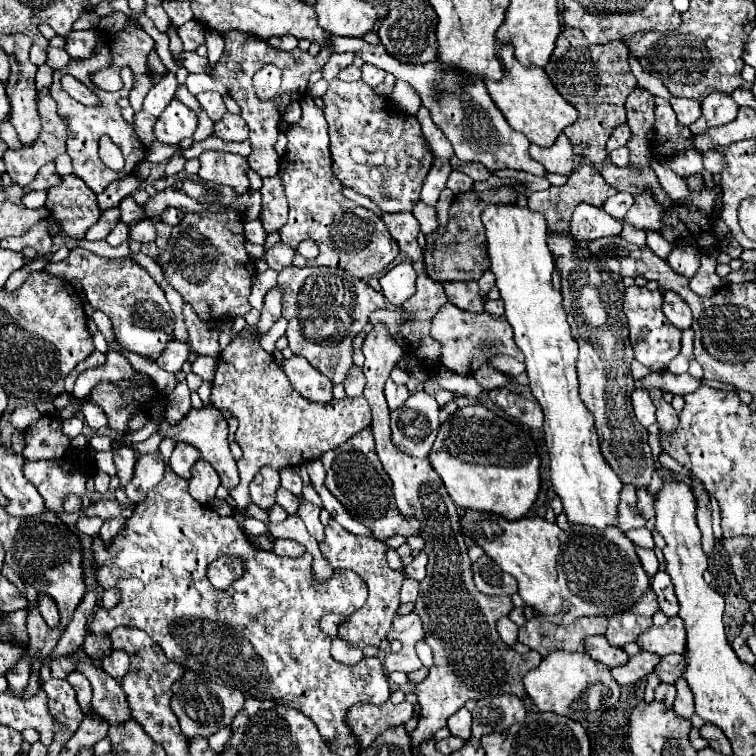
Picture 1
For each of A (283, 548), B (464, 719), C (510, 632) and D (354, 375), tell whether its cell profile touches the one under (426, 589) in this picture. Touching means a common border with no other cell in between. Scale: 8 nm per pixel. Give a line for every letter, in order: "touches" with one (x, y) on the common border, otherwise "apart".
A: apart
B: touches (452, 714)
C: touches (499, 633)
D: touches (364, 381)

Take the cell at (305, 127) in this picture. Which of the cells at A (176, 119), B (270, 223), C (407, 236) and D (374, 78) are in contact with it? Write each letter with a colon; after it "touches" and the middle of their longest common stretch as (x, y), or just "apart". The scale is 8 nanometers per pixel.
A: apart
B: touches (287, 200)
C: touches (391, 234)
D: apart

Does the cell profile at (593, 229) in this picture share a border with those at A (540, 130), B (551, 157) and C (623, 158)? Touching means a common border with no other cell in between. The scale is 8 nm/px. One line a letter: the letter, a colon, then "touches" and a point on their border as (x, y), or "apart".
A: apart
B: apart
C: apart

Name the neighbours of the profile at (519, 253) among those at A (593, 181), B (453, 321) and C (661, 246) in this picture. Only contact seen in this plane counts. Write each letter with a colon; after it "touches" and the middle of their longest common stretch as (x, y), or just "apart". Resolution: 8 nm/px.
A: touches (543, 216)
B: touches (513, 338)
C: apart

